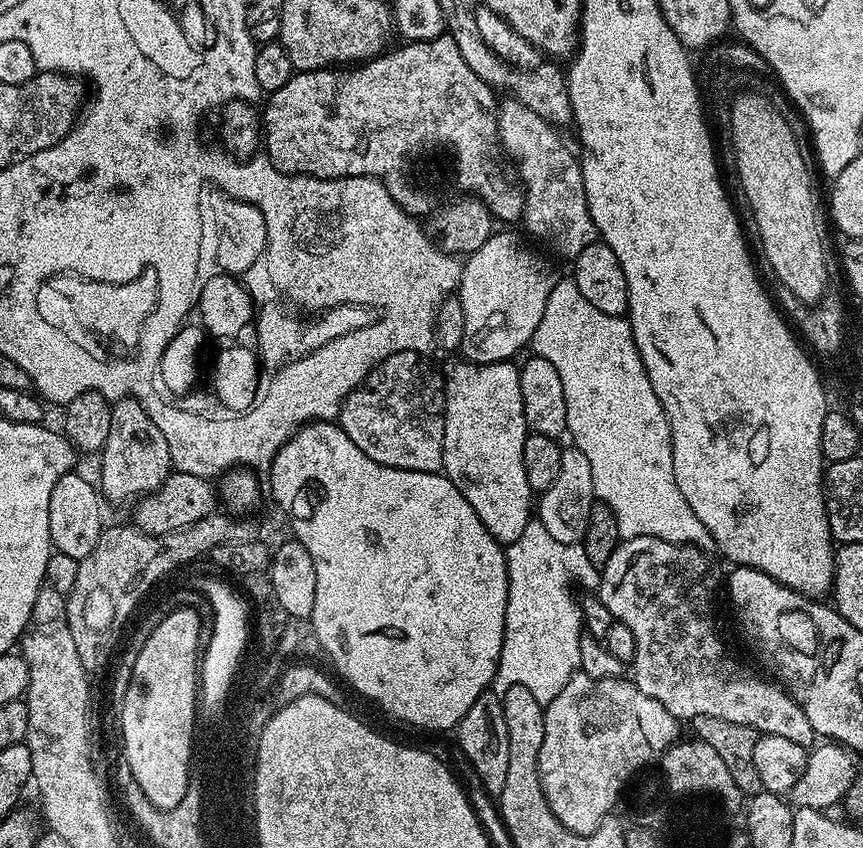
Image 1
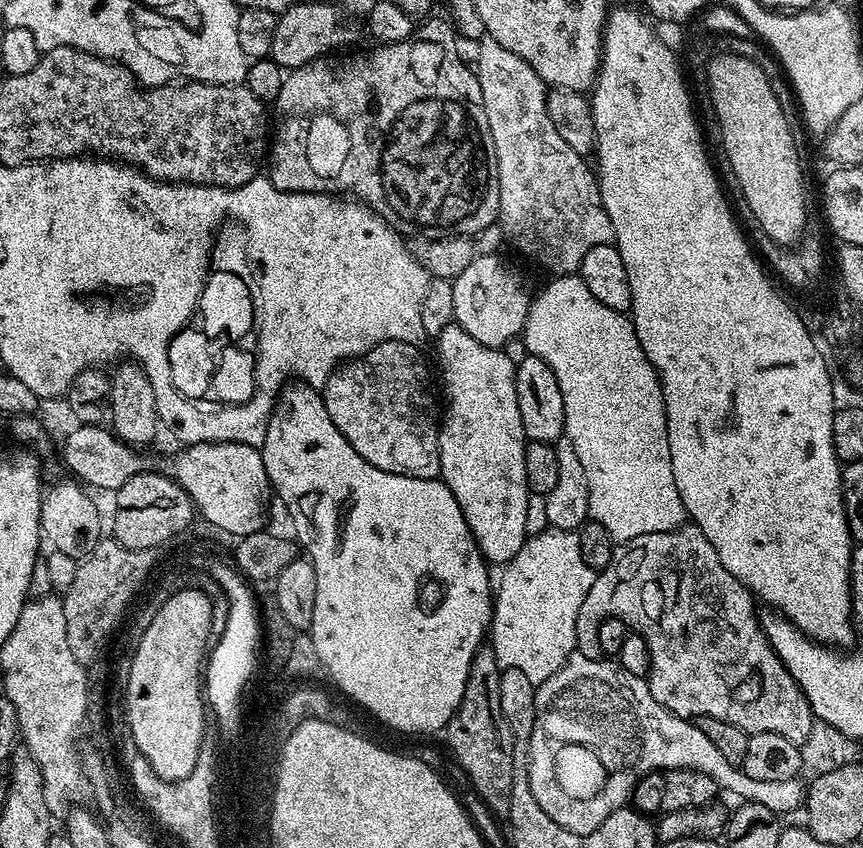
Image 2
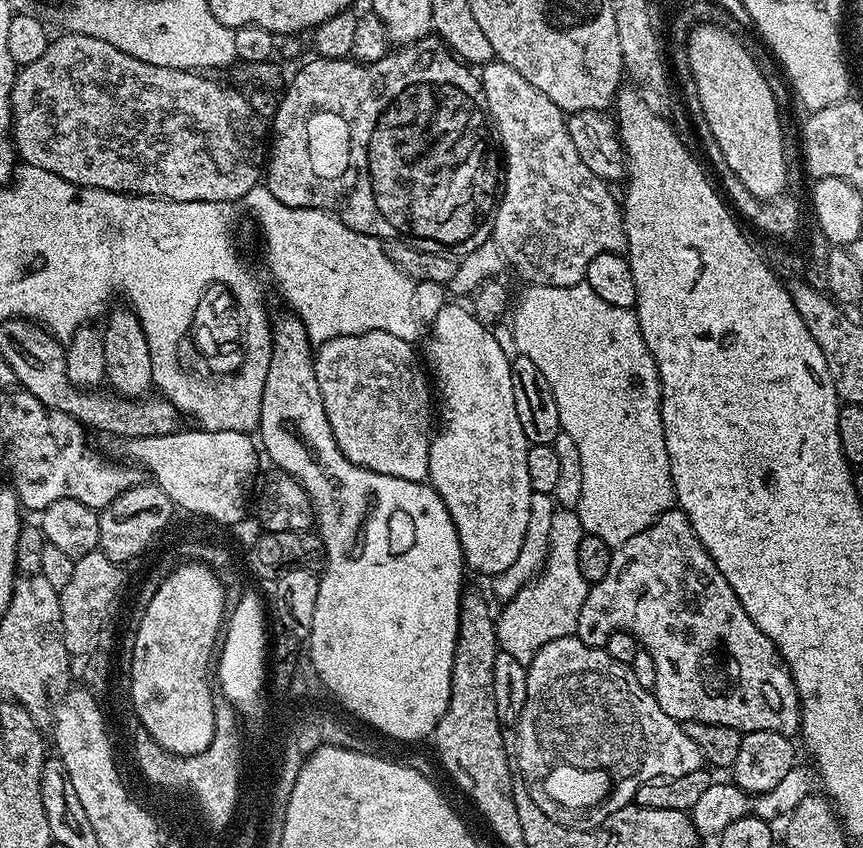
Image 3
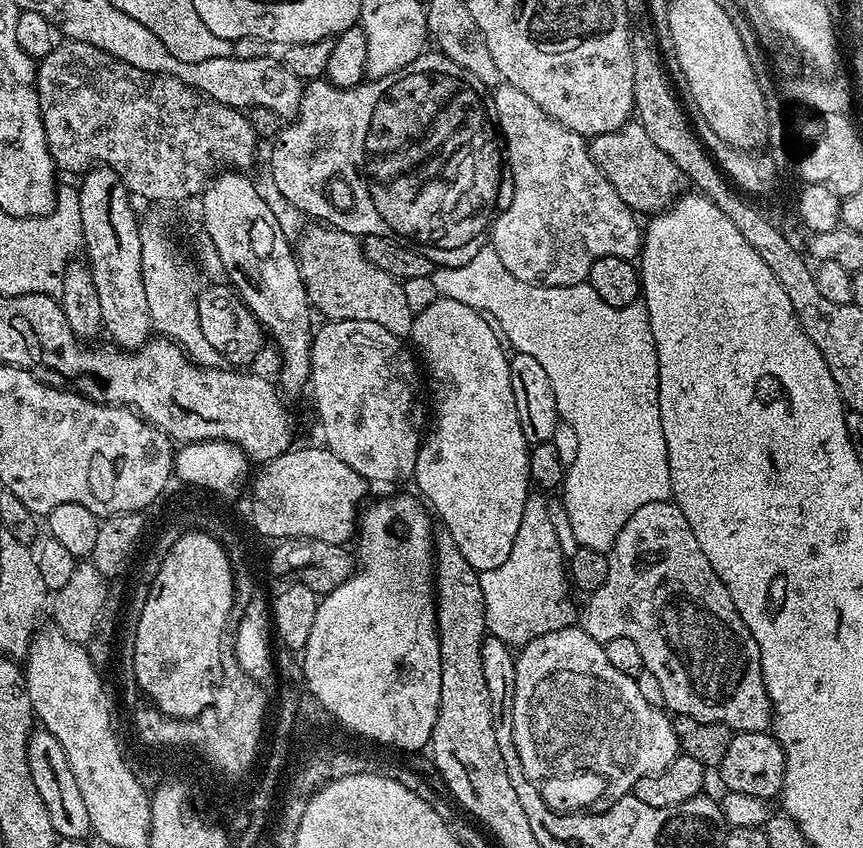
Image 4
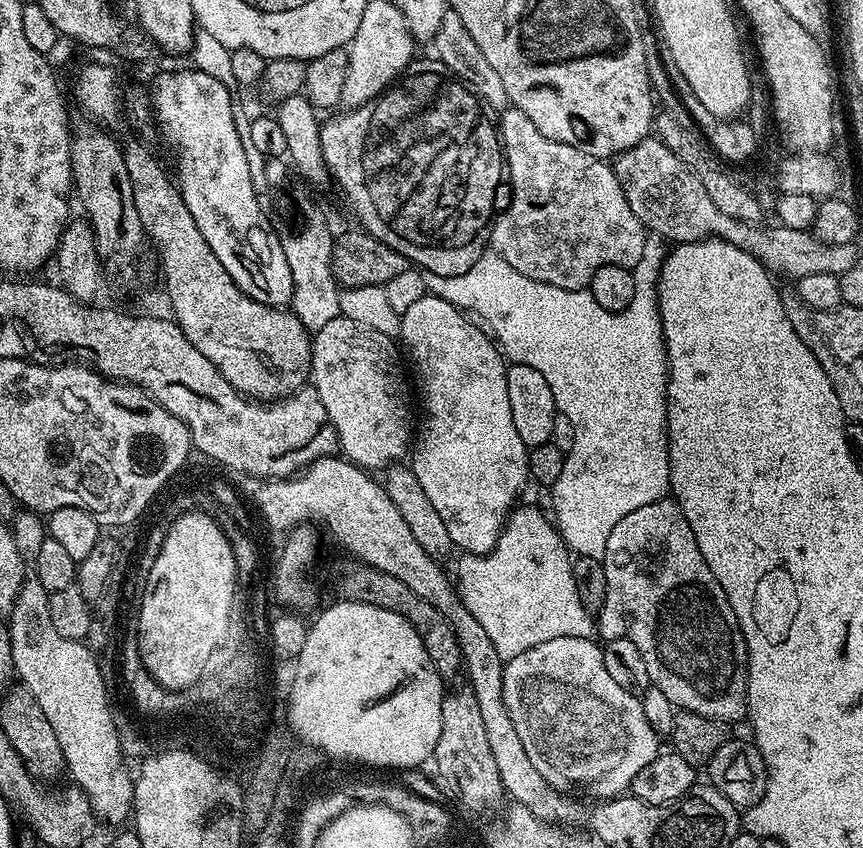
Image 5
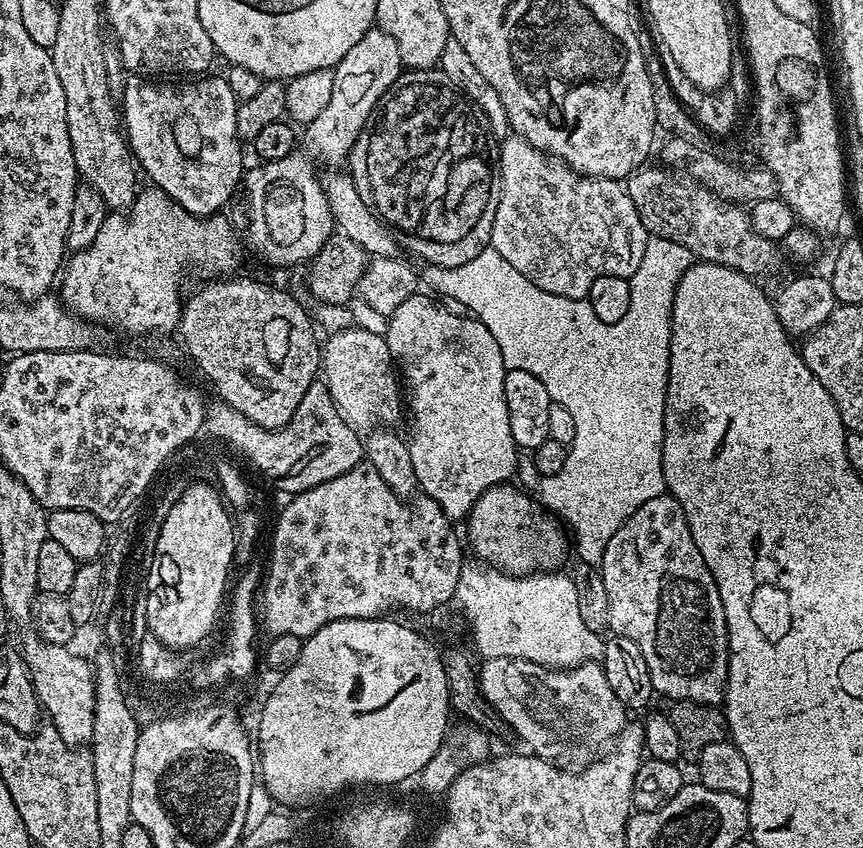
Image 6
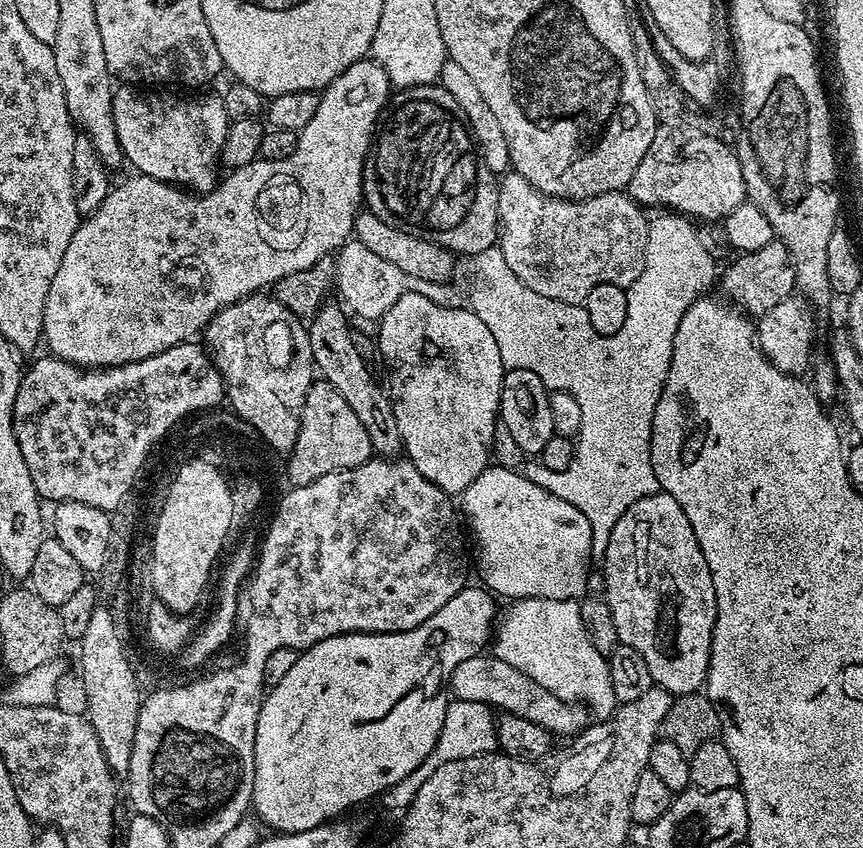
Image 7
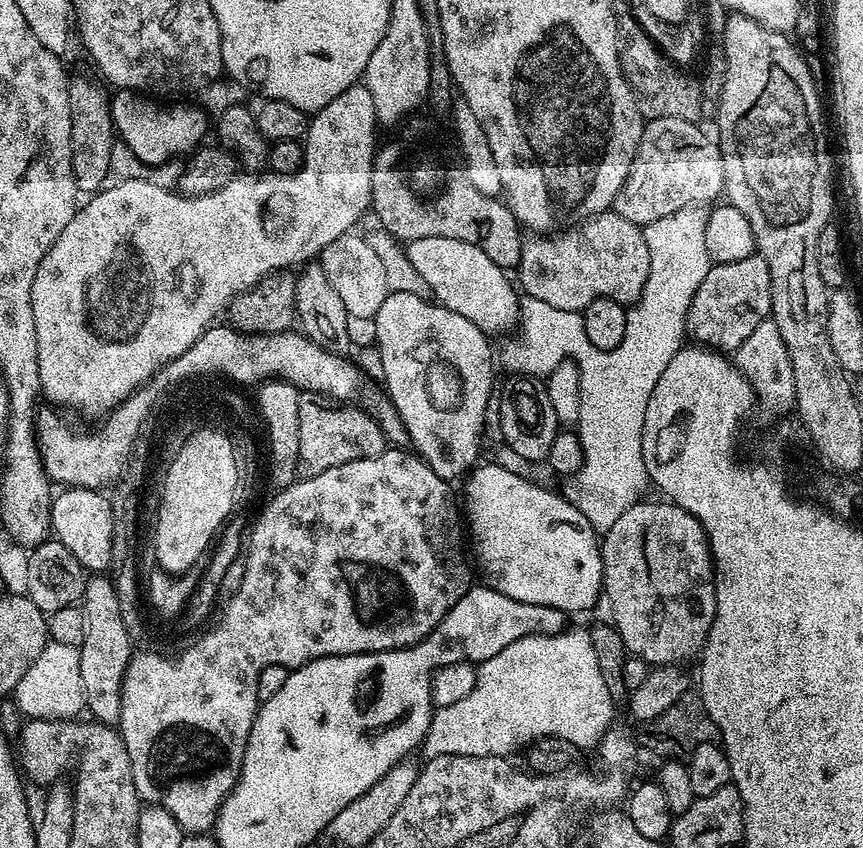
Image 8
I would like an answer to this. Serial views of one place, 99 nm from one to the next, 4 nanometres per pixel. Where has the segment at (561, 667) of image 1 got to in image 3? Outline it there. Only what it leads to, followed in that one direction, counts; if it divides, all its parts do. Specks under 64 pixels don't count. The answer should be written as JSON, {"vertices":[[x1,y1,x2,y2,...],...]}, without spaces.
{"vertices":[[557,507,554,522,550,522,550,546,544,558,544,566,536,573,535,577,525,584,514,598,503,605,504,608,495,617,496,643,499,651,511,654,525,662,534,658,546,642,554,642,563,636,575,633,578,614,582,610,582,602,586,602,586,594,590,587,586,578,582,578,582,570,578,570,578,542,586,535,582,522,576,511,570,508]]}

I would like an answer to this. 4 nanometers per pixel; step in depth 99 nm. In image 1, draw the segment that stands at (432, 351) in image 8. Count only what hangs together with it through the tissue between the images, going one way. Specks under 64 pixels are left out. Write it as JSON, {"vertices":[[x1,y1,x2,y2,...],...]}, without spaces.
{"vertices":[[457,359,457,364,452,364,446,368,446,379,444,382,444,437,442,438,442,462,444,463,442,472,448,477,449,482,460,491,462,498,474,506,474,514,482,518,488,533,494,537,501,546,514,543,518,534,526,530,528,521,534,516,534,493,532,487,526,482,526,466,522,466,522,446,526,438,530,435,526,426,526,418,522,410,522,386,520,385,520,370,515,363,503,360,497,364,471,364,469,360]]}

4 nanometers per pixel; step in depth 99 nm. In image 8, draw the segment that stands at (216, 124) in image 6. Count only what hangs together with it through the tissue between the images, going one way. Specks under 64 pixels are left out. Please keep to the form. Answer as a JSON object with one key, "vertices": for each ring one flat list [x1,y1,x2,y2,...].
{"vertices":[[116,90,111,93,110,103,112,106,112,123,116,125,116,135,144,164,164,164,167,160,183,157,193,150,201,147,203,138,210,132,210,120,203,107,191,108,184,102,161,102,156,98,127,90]]}

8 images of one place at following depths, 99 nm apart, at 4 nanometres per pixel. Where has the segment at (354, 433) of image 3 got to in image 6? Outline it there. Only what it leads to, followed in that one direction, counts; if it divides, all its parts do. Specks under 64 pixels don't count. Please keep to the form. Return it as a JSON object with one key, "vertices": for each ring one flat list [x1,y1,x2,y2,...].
{"vertices":[[355,326,333,331,329,336,332,337,323,341,320,354,322,382,328,387,344,424,361,434,367,434,373,428,396,426,400,412,402,420,402,384,387,339]]}

